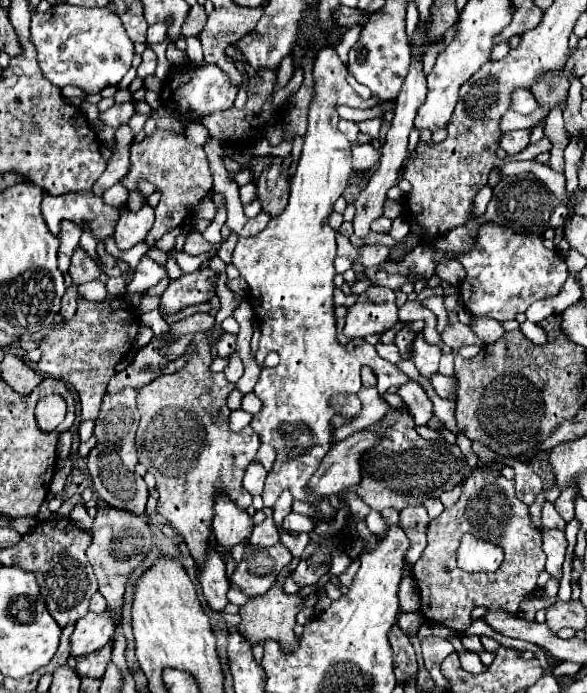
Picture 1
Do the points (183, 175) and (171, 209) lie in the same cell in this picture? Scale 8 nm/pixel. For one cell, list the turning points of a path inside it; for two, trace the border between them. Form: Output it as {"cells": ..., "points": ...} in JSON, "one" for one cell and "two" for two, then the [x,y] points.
{"cells":"one","points":[[171,188]]}

